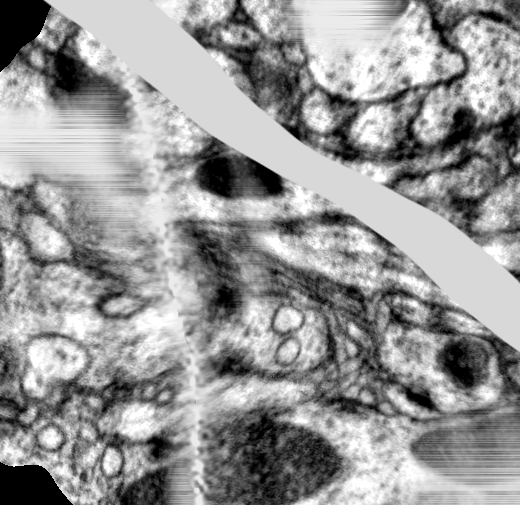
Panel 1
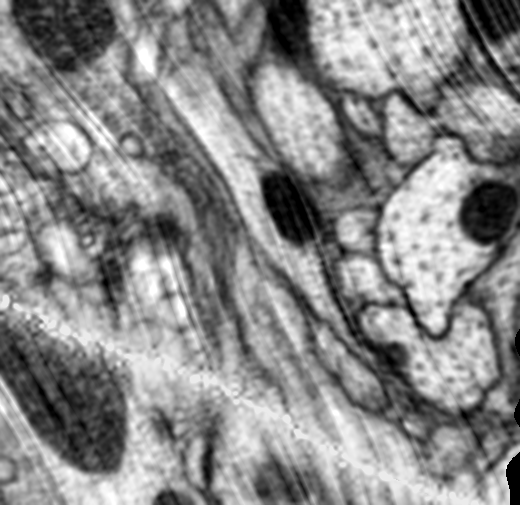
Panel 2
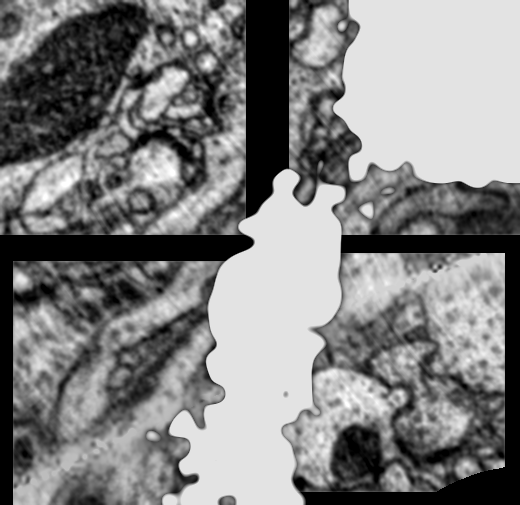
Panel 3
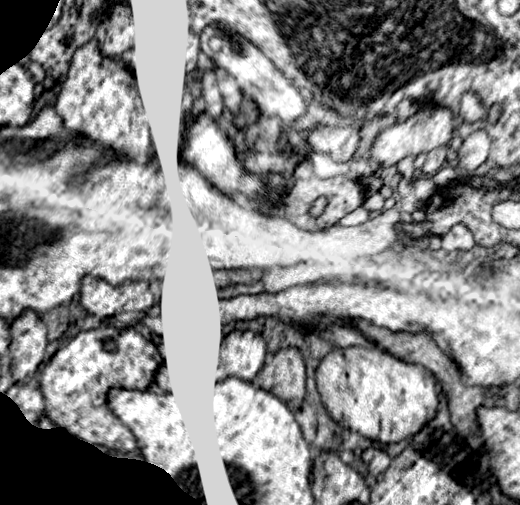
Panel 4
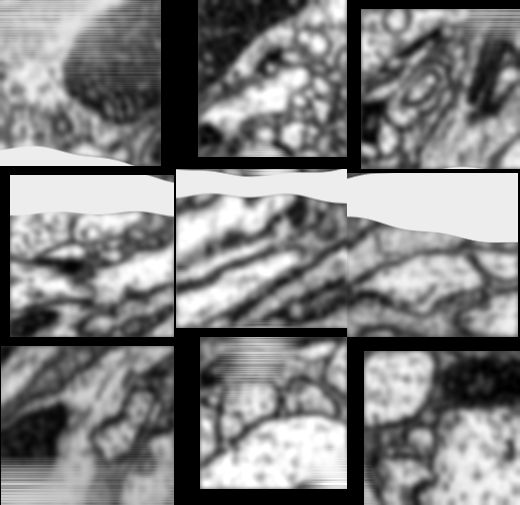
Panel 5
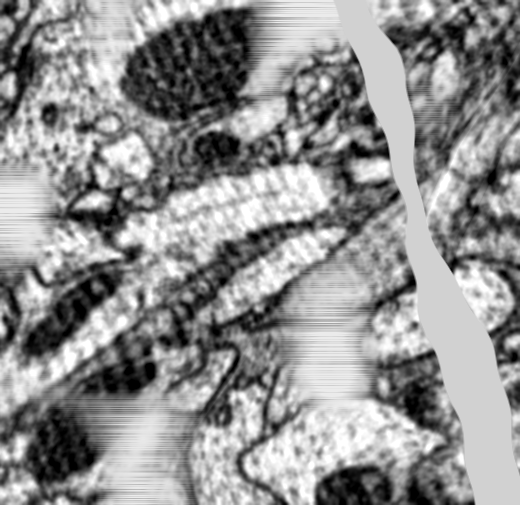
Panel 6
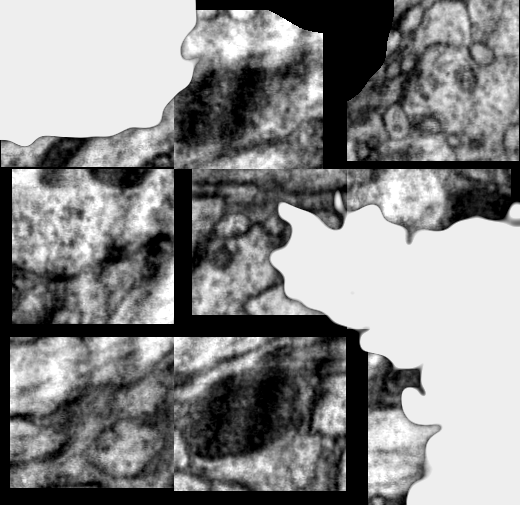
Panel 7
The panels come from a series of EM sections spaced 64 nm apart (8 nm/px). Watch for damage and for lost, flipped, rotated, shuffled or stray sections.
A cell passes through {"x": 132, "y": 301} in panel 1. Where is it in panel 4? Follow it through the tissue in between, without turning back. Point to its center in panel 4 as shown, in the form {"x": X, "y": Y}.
{"x": 459, "y": 238}

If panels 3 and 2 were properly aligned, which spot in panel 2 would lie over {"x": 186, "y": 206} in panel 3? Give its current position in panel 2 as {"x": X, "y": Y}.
{"x": 197, "y": 263}

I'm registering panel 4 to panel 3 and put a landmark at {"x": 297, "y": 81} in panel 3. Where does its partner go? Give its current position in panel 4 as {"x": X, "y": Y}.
{"x": 470, "y": 209}

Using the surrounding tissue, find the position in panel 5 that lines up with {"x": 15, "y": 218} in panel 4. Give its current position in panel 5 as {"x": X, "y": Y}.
{"x": 6, "y": 434}

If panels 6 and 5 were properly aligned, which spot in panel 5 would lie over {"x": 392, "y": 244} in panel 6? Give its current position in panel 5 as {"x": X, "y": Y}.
{"x": 327, "y": 287}

